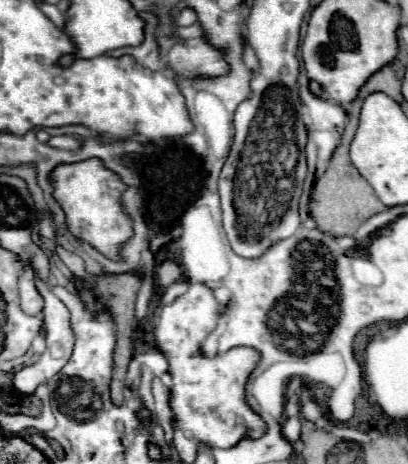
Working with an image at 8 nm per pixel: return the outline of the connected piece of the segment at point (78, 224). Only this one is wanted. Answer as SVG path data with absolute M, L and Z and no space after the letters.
M91 158L79 164L57 166L53 172L53 186L53 196L67 214L69 232L79 240L87 240L107 258L117 260L119 246L133 236L133 222L121 208L121 194L125 186L119 176L107 170L101 160Z

